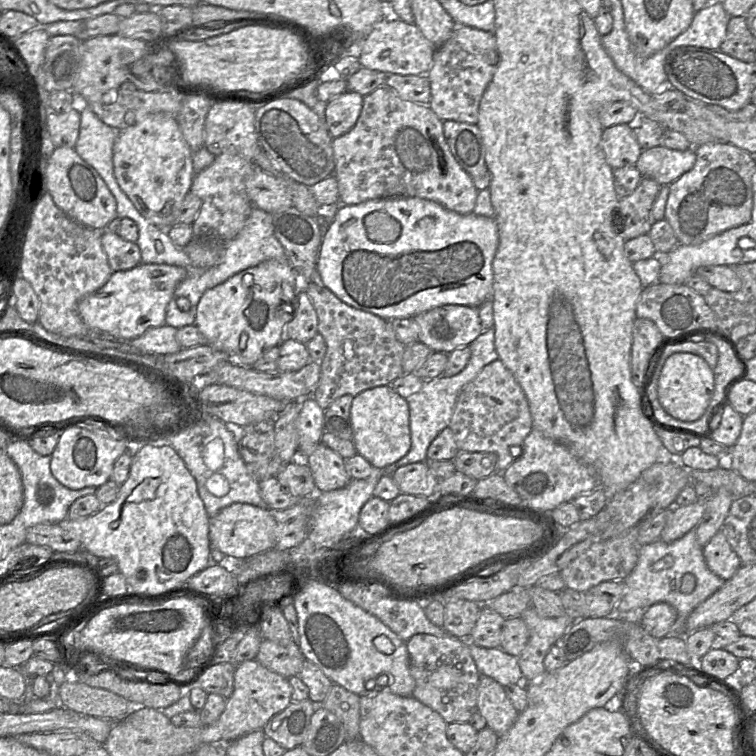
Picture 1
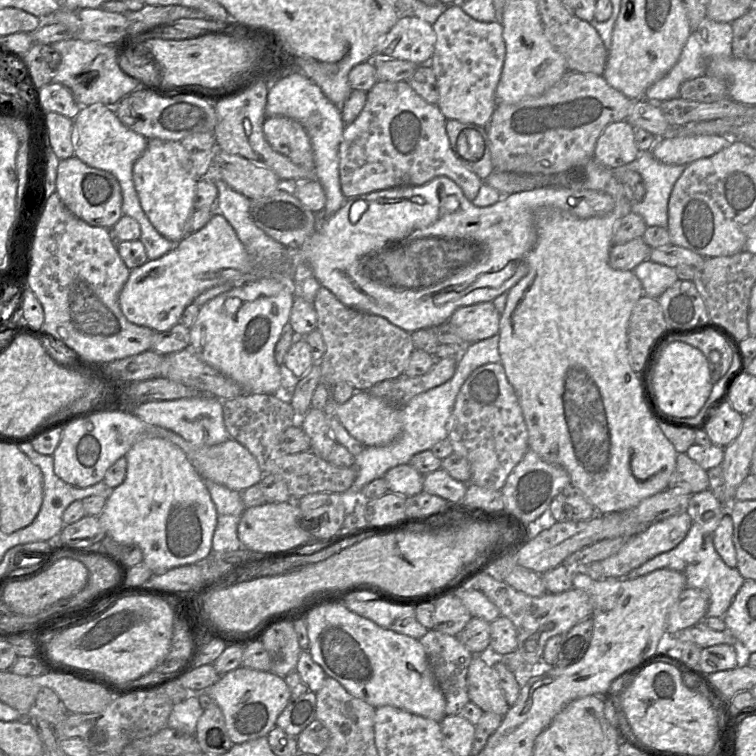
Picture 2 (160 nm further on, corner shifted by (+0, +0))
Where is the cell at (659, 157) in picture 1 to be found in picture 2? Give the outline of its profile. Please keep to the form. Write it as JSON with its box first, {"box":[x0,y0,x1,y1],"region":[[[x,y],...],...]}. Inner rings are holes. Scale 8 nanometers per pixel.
{"box":[651,136,733,166],"region":[[[722,136],[660,138],[652,147],[651,153],[664,164],[688,166],[698,159],[713,156],[733,142]]]}

